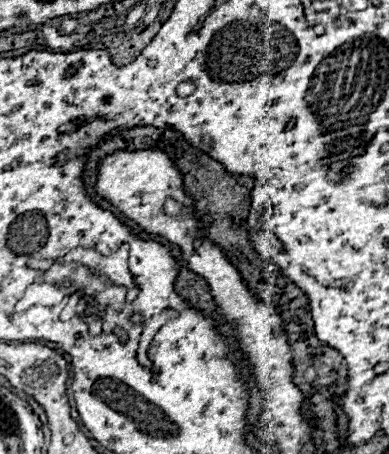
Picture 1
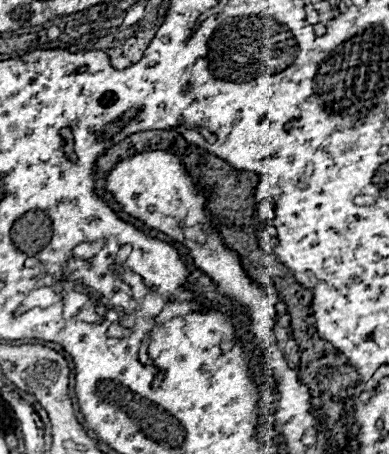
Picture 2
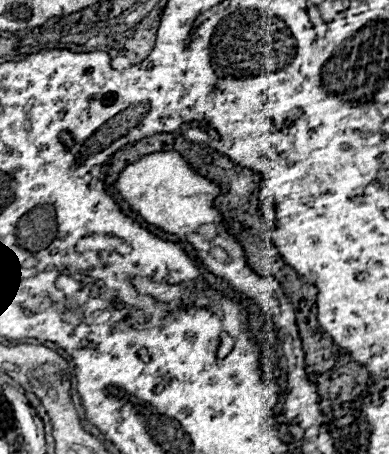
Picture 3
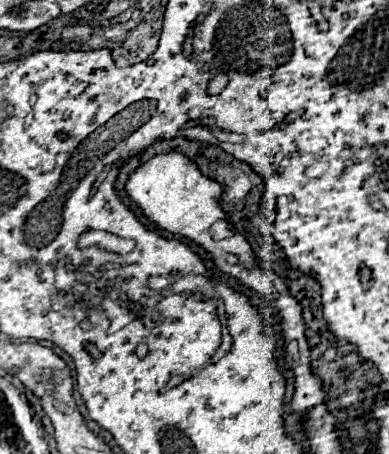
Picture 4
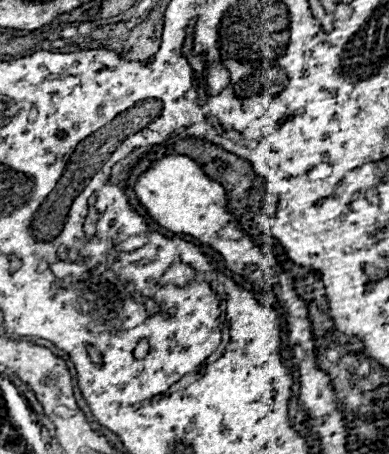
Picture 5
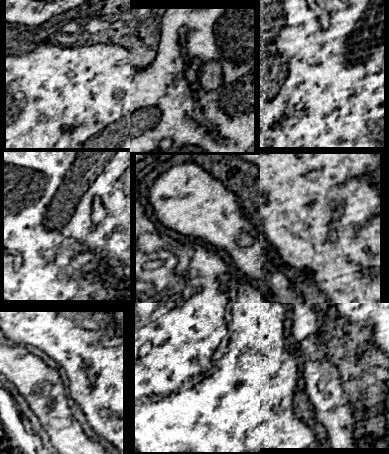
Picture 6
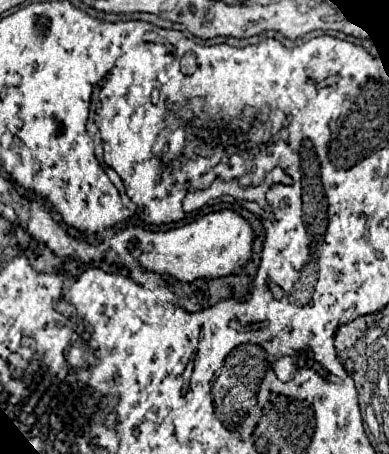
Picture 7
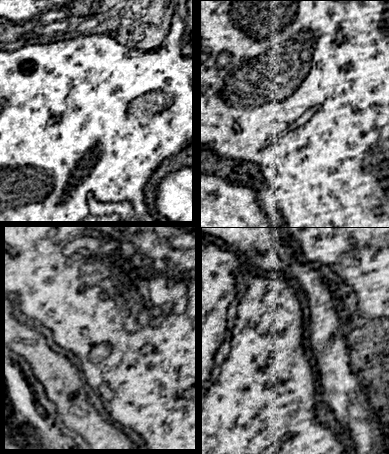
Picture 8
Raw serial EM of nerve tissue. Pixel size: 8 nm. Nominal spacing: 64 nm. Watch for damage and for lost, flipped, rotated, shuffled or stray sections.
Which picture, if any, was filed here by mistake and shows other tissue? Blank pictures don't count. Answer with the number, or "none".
none

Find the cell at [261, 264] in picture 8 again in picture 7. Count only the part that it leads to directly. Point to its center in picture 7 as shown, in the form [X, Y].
[213, 245]

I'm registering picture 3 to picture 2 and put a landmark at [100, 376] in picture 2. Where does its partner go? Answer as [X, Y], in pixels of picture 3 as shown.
[100, 376]

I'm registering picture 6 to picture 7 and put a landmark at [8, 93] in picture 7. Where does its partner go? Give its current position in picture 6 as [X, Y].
[255, 447]

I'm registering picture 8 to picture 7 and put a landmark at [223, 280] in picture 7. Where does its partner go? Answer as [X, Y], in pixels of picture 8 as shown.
[213, 168]

